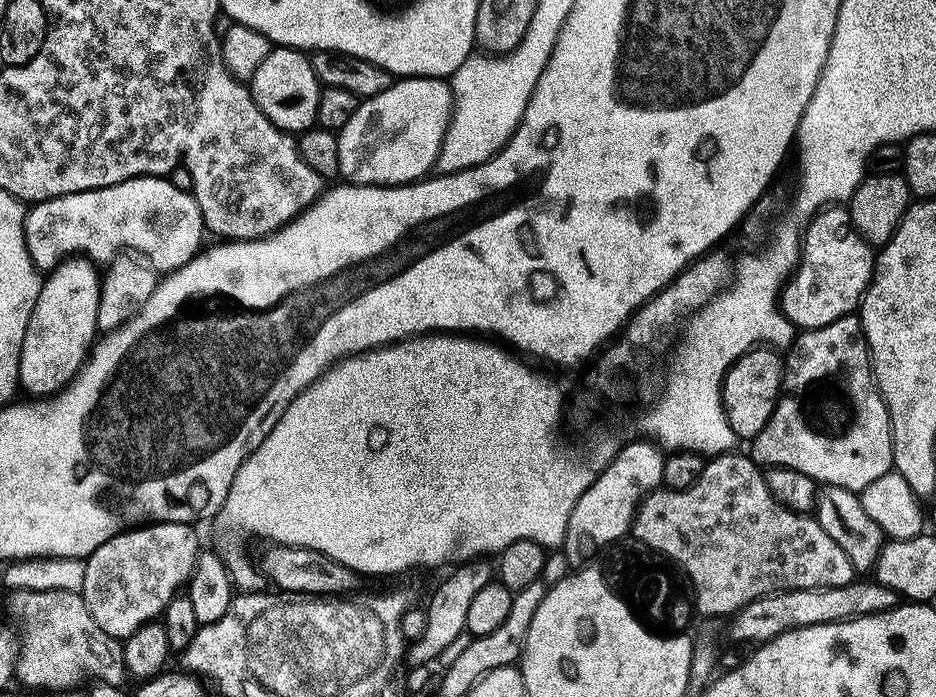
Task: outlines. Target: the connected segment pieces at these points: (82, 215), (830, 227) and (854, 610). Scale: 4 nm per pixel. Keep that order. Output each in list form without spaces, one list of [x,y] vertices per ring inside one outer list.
[[[143,176],[130,182],[122,182],[113,188],[79,192],[73,196],[42,202],[27,213],[24,221],[24,242],[37,268],[44,274],[55,272],[59,264],[73,258],[87,258],[97,265],[108,266],[123,253],[120,252],[123,248],[129,248],[132,251],[129,253],[139,254],[157,273],[171,274],[185,268],[195,256],[200,255],[205,247],[204,236],[206,237],[204,215],[195,195],[178,190],[171,179],[159,176]]]
[[[829,206],[817,214],[807,225],[802,236],[800,250],[800,262],[792,274],[792,279],[784,285],[780,297],[780,306],[783,308],[786,318],[797,330],[813,332],[822,330],[822,326],[830,326],[842,318],[859,313],[861,304],[864,303],[864,295],[872,285],[872,275],[876,269],[877,253],[871,244],[867,244],[858,234],[858,230],[852,221],[852,213],[844,206]]]
[[[857,578],[850,586],[780,592],[777,596],[764,596],[731,617],[732,636],[740,644],[763,646],[777,640],[782,634],[799,628],[813,628],[823,624],[845,624],[847,620],[861,620],[892,612],[901,607],[902,597],[894,590],[877,584],[872,578]]]

